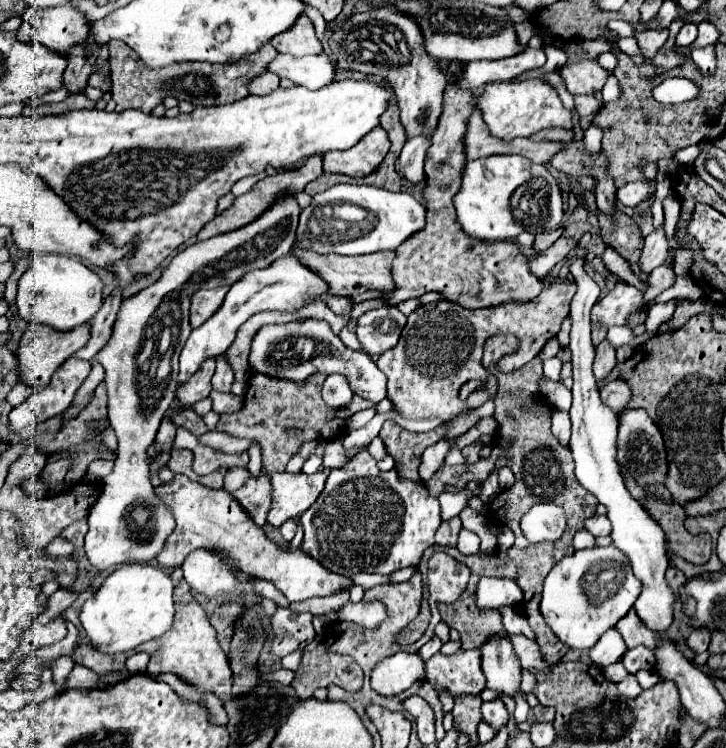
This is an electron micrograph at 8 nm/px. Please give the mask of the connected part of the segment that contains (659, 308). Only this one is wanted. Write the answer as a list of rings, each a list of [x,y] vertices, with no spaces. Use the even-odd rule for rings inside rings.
[[[668,301],[668,303],[658,303],[654,307],[650,307],[650,315],[646,319],[646,331],[656,331],[660,327],[660,323],[668,321],[674,313],[676,301]]]

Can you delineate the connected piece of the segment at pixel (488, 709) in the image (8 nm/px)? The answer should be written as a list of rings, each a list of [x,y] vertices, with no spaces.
[[[494,699],[494,701],[488,701],[488,703],[482,703],[482,719],[494,731],[500,731],[510,721],[510,713],[506,711],[506,707],[500,699]]]

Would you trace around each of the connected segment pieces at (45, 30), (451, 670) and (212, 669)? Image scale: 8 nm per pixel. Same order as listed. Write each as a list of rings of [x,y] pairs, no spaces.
[[[70,5],[46,9],[28,7],[22,19],[22,27],[18,29],[20,41],[36,41],[60,53],[86,41],[90,33],[90,21]]]
[[[456,651],[454,655],[436,653],[432,659],[426,661],[426,679],[436,685],[444,687],[456,695],[480,695],[486,687],[484,673],[480,669],[480,651]]]
[[[182,579],[180,585],[174,589],[174,603],[176,603],[176,617],[172,627],[158,639],[148,641],[148,675],[160,675],[166,671],[178,673],[182,679],[202,687],[204,691],[214,691],[220,695],[222,701],[228,699],[232,691],[232,669],[228,667],[228,657],[220,647],[214,627],[202,605],[192,597],[188,583]]]

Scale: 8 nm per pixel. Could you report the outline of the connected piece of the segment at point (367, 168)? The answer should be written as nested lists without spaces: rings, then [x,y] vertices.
[[[374,127],[368,135],[364,135],[364,139],[360,139],[360,143],[356,143],[356,147],[348,149],[348,151],[328,151],[324,155],[324,171],[342,173],[348,177],[366,177],[372,171],[376,171],[376,167],[384,161],[384,155],[388,151],[390,151],[390,139],[388,139],[386,131],[382,127]]]

